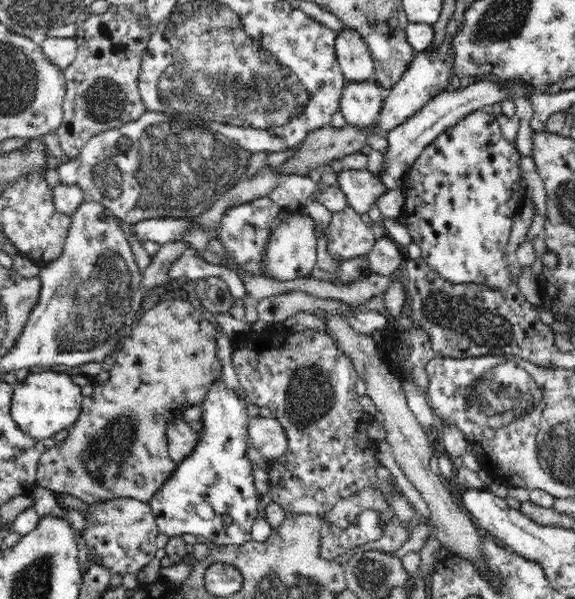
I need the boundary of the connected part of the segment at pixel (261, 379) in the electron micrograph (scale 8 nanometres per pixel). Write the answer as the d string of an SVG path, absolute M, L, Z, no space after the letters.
M294 331L294 334L288 336L286 346L272 340L270 364L258 364L262 346L262 342L256 342L254 348L242 344L238 350L233 349L234 356L231 356L231 360L238 362L240 358L240 370L246 370L236 372L240 386L246 391L246 400L257 404L258 407L270 409L275 420L282 422L287 437L288 448L285 454L276 459L267 473L270 474L270 486L274 494L271 496L271 502L279 504L286 513L294 512L322 518L339 499L356 495L368 486L375 486L377 482L376 468L379 463L374 454L378 451L378 444L364 434L364 410L360 404L361 397L354 388L358 374L350 357L342 352L324 331Z

